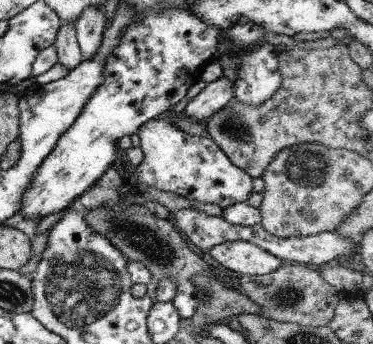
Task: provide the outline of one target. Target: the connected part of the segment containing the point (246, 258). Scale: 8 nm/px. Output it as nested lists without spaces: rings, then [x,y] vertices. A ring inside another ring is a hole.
[[[245,241],[224,242],[210,248],[209,256],[239,276],[263,276],[283,262],[262,248]]]

